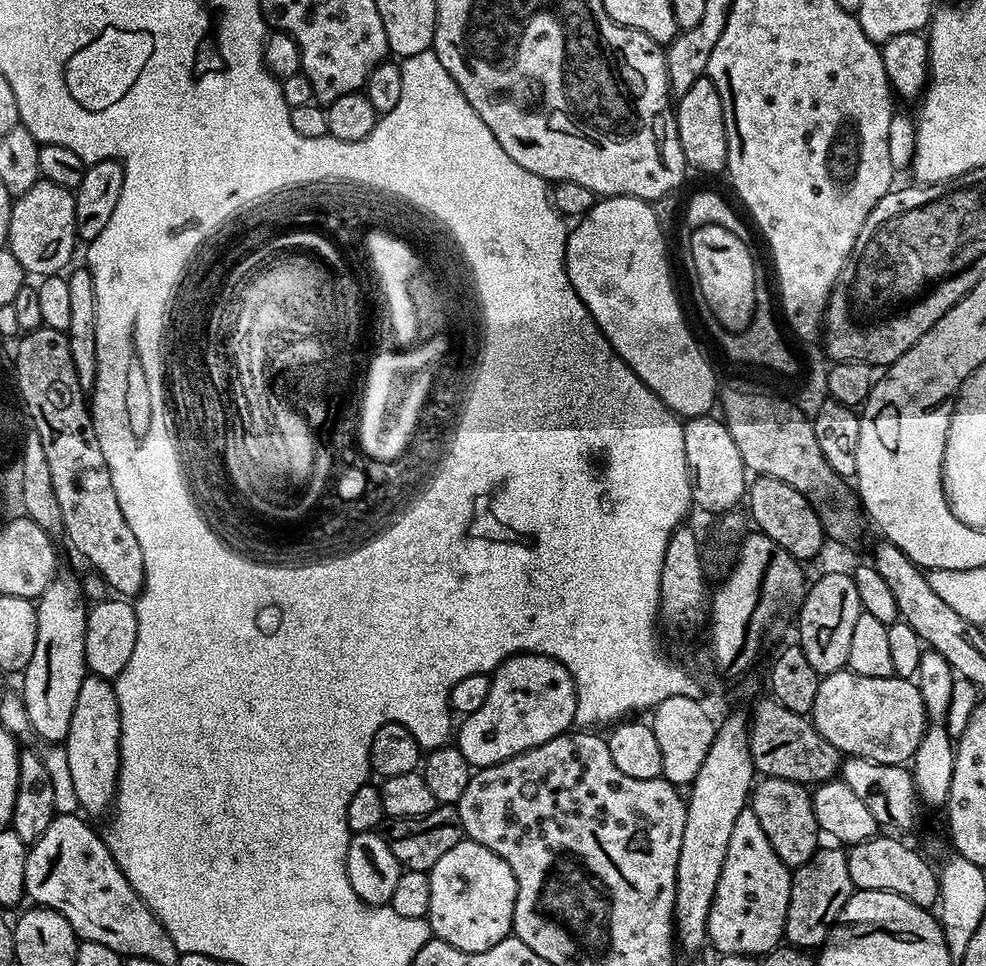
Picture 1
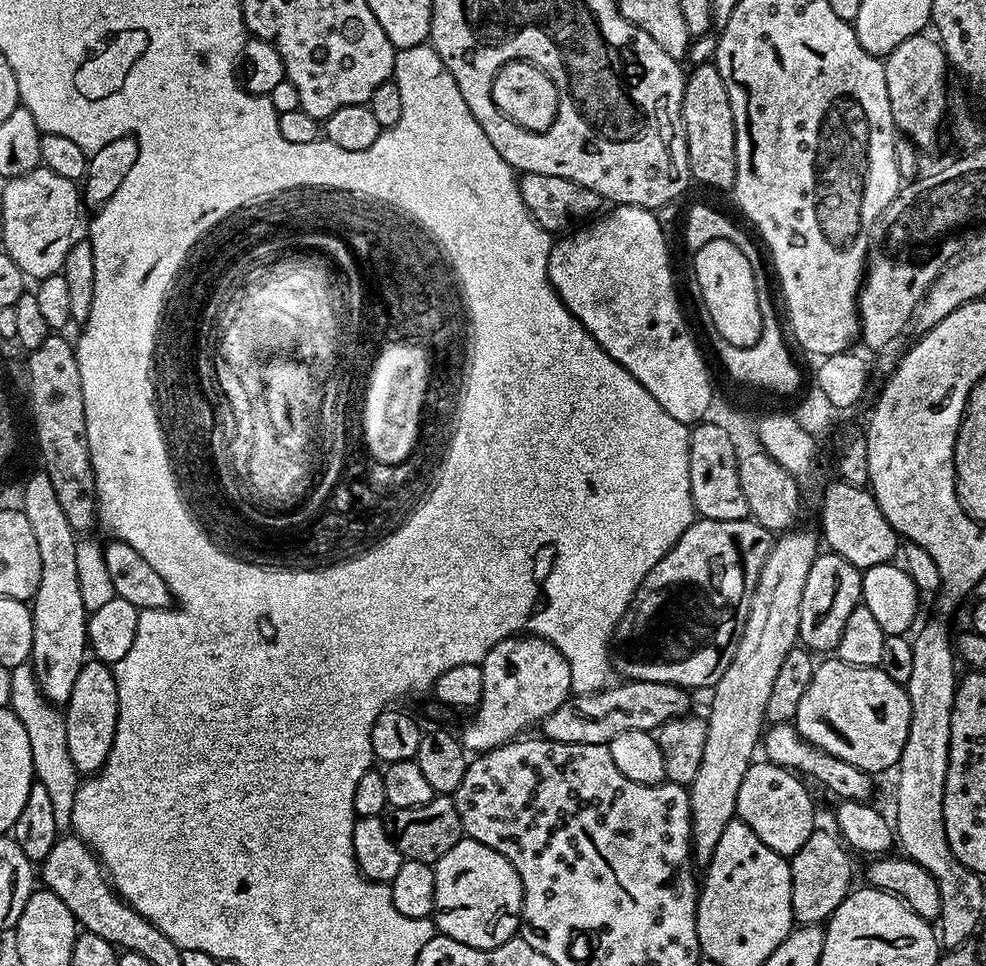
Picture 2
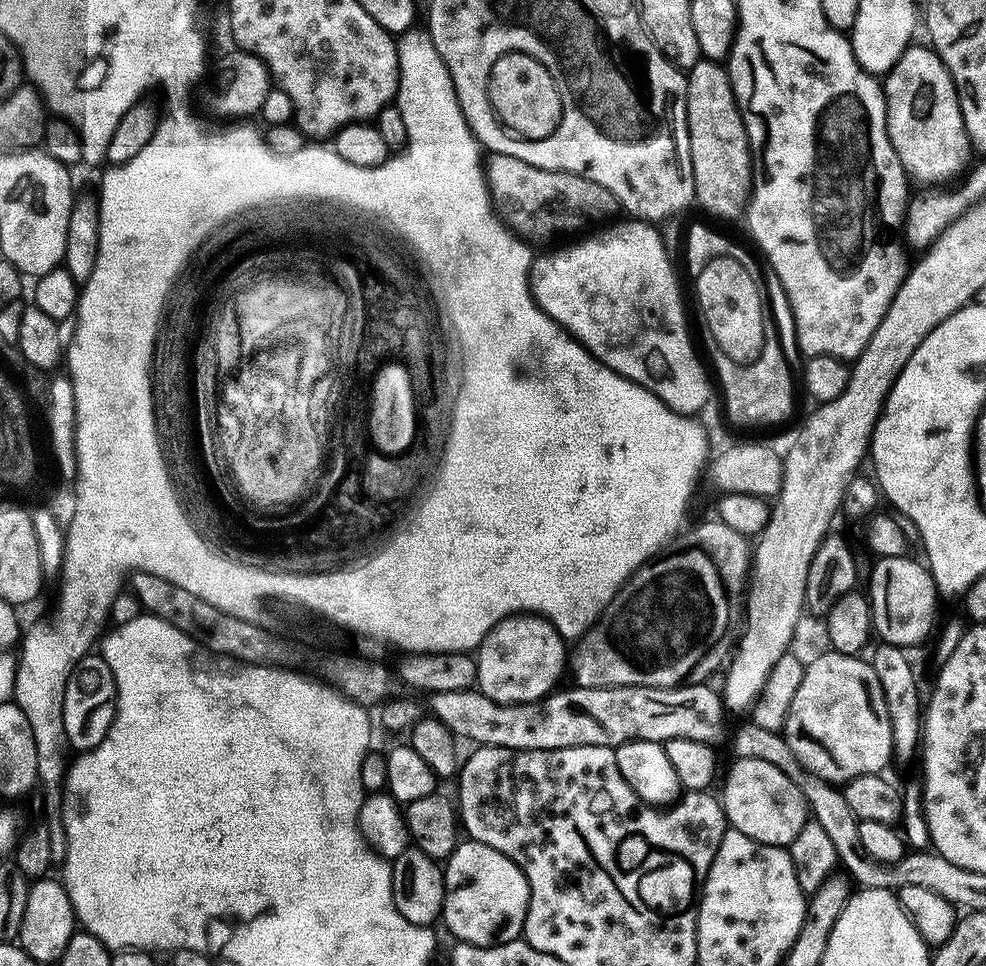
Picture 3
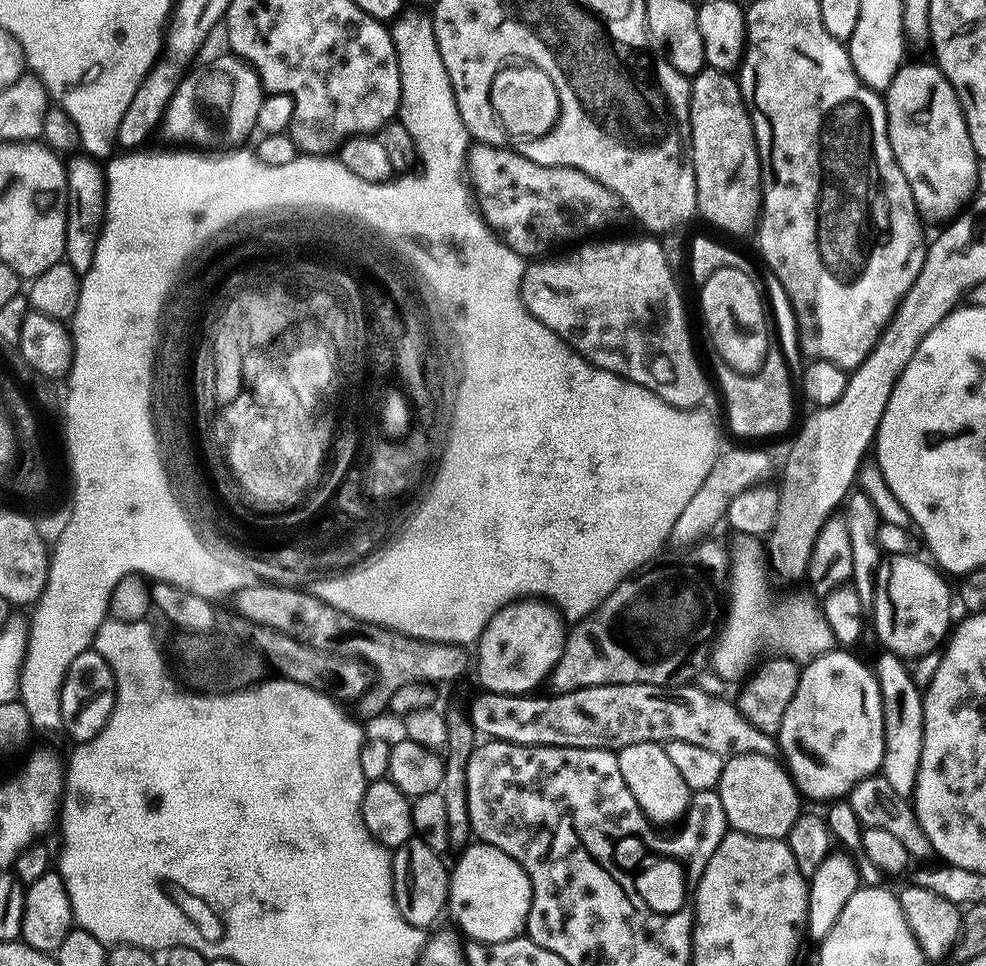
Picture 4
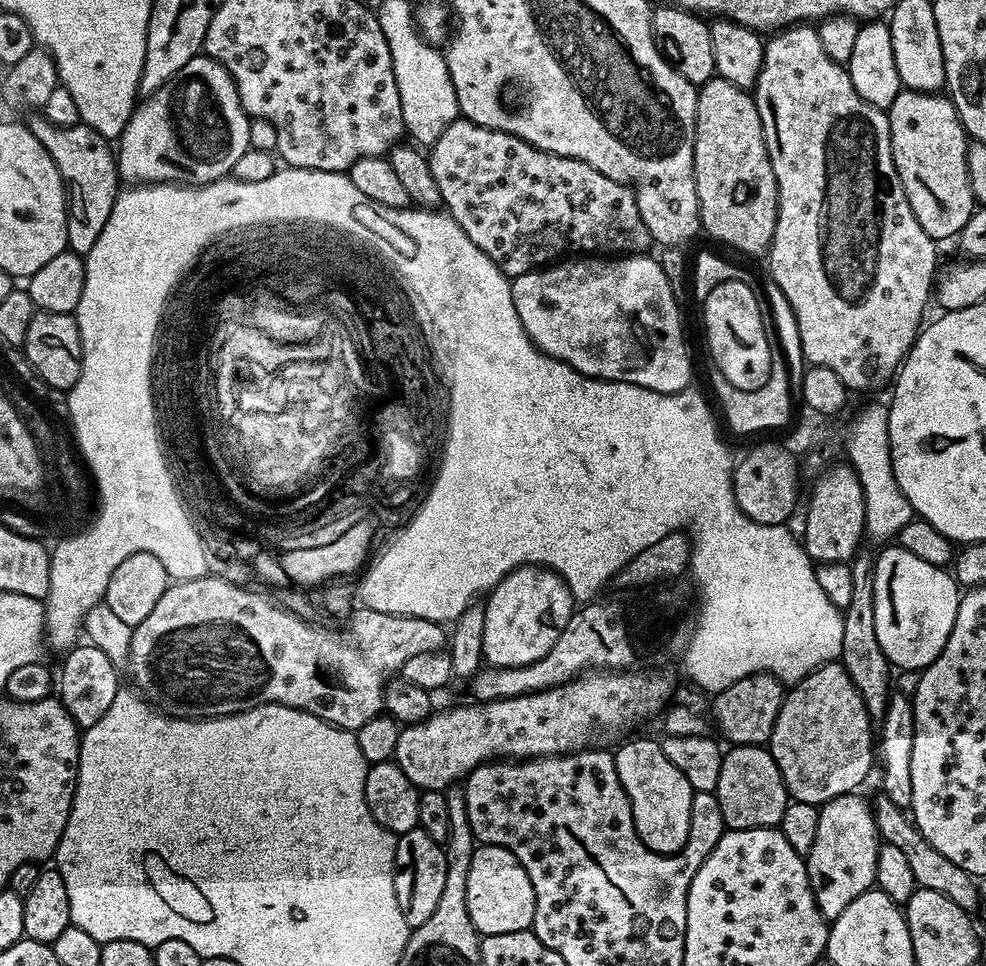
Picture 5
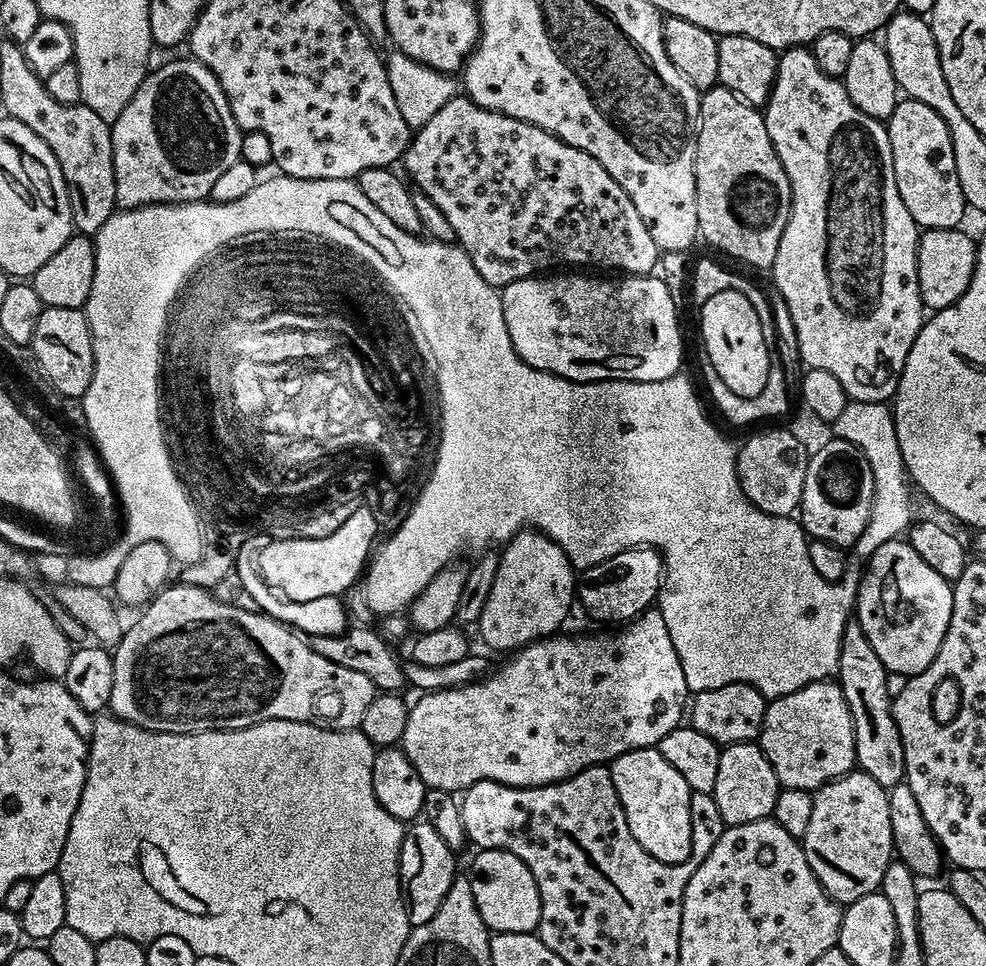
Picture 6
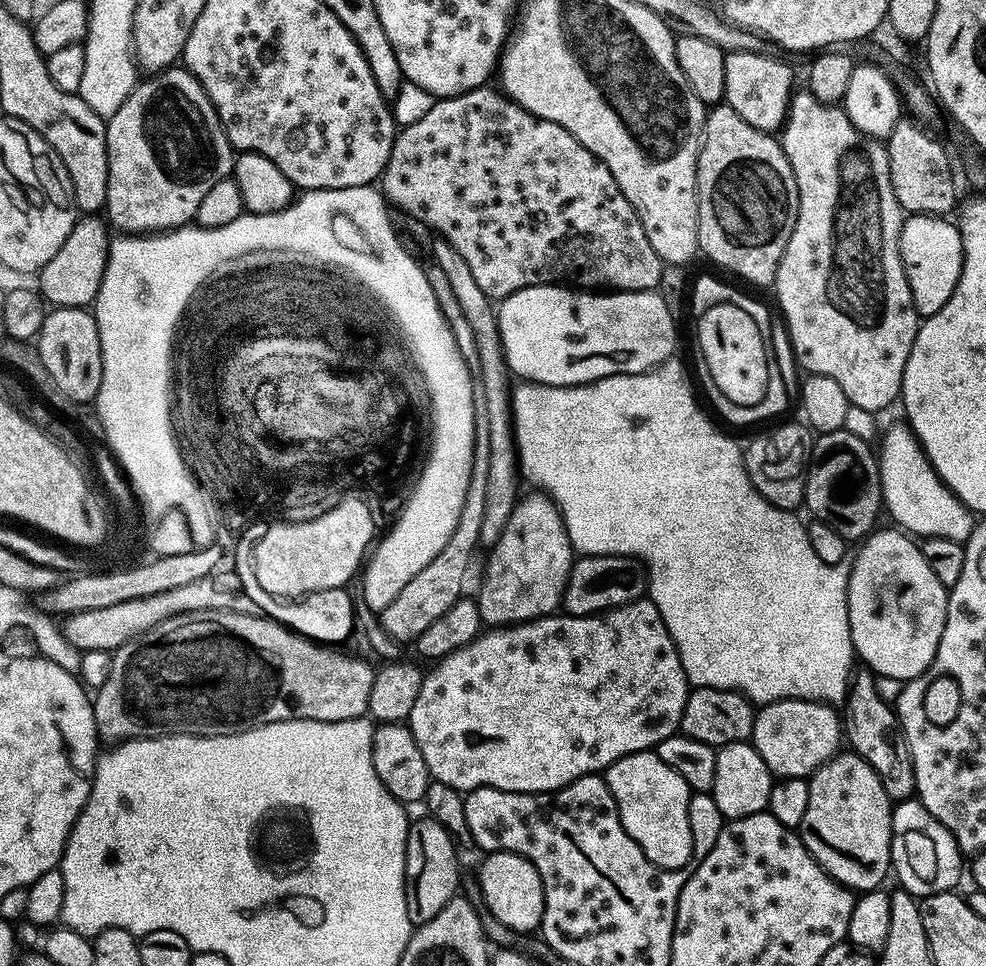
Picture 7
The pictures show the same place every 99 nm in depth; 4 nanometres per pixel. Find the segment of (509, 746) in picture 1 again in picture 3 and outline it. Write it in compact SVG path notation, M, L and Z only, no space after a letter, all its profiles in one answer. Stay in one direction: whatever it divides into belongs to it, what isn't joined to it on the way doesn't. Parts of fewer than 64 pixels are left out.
M535 614L507 616L505 620L498 622L498 626L494 626L494 630L490 630L490 634L486 634L486 638L475 653L475 687L495 704L529 704L540 700L559 685L556 683L559 682L560 675L566 672L564 647L566 647L564 637L558 634L558 630L549 620Z

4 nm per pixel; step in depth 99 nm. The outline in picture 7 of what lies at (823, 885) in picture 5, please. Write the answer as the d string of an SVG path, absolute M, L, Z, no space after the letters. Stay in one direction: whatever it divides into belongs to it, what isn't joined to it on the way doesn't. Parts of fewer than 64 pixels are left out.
M841 750L827 760L817 772L812 773L808 780L808 785L810 786L810 798L806 805L806 814L803 816L798 829L798 835L801 842L806 846L806 850L816 859L818 866L822 866L822 870L826 870L826 874L830 874L830 878L834 878L846 888L851 888L853 893L863 894L879 889L881 885L883 885L880 883L882 883L887 876L889 879L892 866L892 810L894 804L893 801L888 799L886 790L882 790L882 782L878 778L876 771L870 766L870 762L862 759L857 752Z

